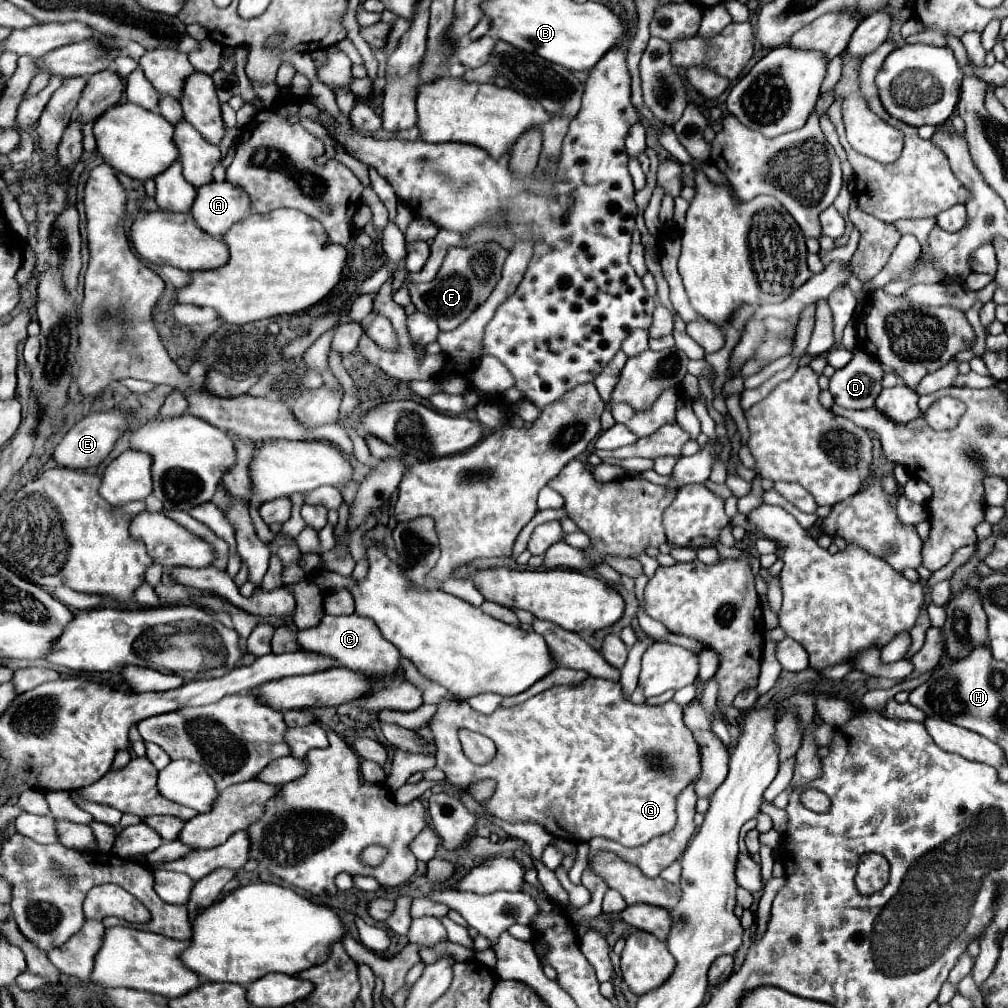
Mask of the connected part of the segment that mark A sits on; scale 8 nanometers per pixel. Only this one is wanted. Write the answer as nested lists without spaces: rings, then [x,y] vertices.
[[[213,182],[197,190],[191,214],[201,230],[211,236],[223,236],[233,224],[251,214],[251,200],[241,186]]]

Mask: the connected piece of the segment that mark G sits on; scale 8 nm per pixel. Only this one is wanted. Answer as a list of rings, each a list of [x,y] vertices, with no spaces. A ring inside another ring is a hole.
[[[587,678],[583,684],[579,684],[577,688],[551,688],[549,692],[543,692],[519,706],[513,708],[497,708],[493,714],[485,716],[475,712],[467,702],[459,702],[459,700],[447,700],[439,704],[437,714],[433,716],[431,722],[433,728],[433,736],[435,736],[435,744],[439,746],[437,750],[437,768],[443,770],[447,774],[447,780],[453,782],[459,790],[467,788],[471,782],[481,780],[481,778],[493,778],[497,782],[497,790],[493,794],[493,798],[485,804],[485,808],[491,814],[503,814],[503,820],[507,822],[537,822],[541,826],[545,826],[555,838],[563,838],[569,840],[573,844],[579,842],[587,842],[595,836],[605,836],[611,838],[623,846],[639,846],[649,842],[653,836],[659,836],[661,832],[669,832],[669,828],[673,828],[675,824],[675,800],[681,794],[681,790],[695,782],[701,774],[701,752],[699,752],[699,744],[693,738],[693,734],[689,732],[689,728],[685,728],[683,724],[683,708],[677,702],[667,702],[663,706],[645,706],[645,704],[633,704],[623,696],[621,684],[613,682],[613,680],[605,680],[605,678]],[[467,728],[473,732],[483,732],[485,736],[489,736],[495,744],[497,744],[497,756],[489,762],[489,764],[473,764],[463,752],[461,752],[461,742],[459,742],[459,730]]]

